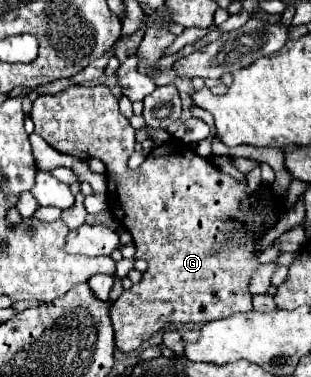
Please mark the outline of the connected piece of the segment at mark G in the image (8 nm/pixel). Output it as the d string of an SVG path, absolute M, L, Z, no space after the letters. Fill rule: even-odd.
M72 85L68 89L64 89L62 93L58 95L40 95L36 101L34 101L34 107L32 107L32 121L36 125L36 133L48 143L52 145L56 151L60 153L66 153L66 155L74 155L74 157L80 157L80 159L100 159L104 165L106 165L106 177L108 177L108 207L112 209L114 215L120 215L120 223L132 233L134 237L134 245L136 245L136 259L144 259L148 263L148 269L146 273L142 275L142 281L132 285L128 291L124 291L114 303L112 303L112 309L110 309L110 319L112 319L112 327L114 327L114 341L116 341L116 347L124 353L128 351L134 351L136 347L140 347L144 341L148 341L156 331L160 331L166 323L208 323L208 321L216 321L216 319L224 319L224 317L230 317L238 311L250 311L252 309L252 295L248 293L248 283L250 283L250 275L252 271L258 267L258 261L256 261L256 253L260 251L260 239L264 237L264 233L272 227L272 219L276 219L280 215L280 205L282 201L274 195L274 193L268 193L266 189L260 189L256 191L254 195L248 195L246 193L246 183L240 183L236 179L232 179L230 175L222 173L216 165L212 165L208 159L202 159L194 153L192 147L188 145L178 145L178 141L168 141L164 145L158 145L150 151L150 155L146 157L146 161L138 167L138 169L128 169L126 161L130 159L130 155L134 153L134 129L132 125L128 123L128 119L124 119L118 111L118 99L110 93L108 87L104 85L98 85L98 87L82 87L82 85ZM244 233L250 233L252 239L248 243L242 243L240 247L226 247L228 241L232 239L242 239ZM222 245L222 251L218 253L212 253L212 249L220 247Z

